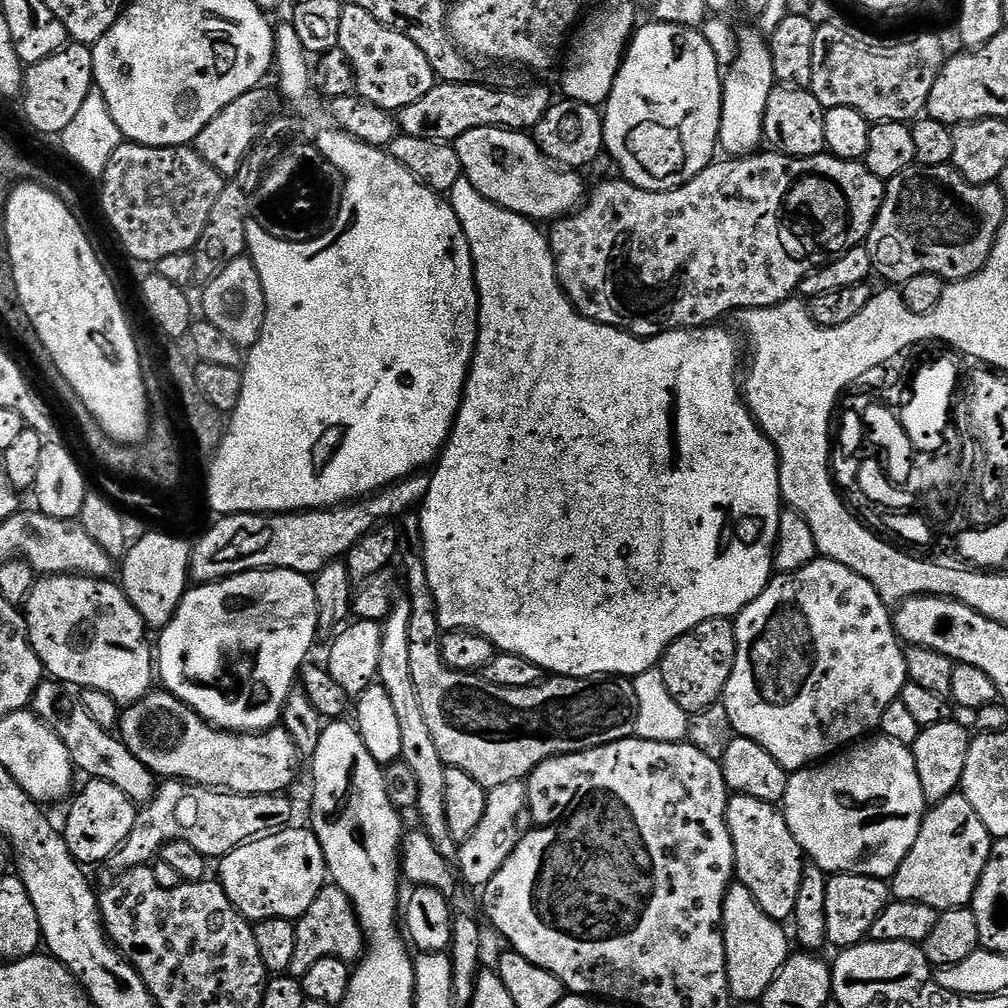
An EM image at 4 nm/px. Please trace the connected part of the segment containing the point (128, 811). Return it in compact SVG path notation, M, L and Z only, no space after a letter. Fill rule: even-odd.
M89 779L84 789L75 793L71 801L72 809L62 823L64 841L70 846L70 854L81 866L100 864L111 861L112 856L126 842L130 830L134 830L137 805L133 804L118 786L110 786L110 782Z

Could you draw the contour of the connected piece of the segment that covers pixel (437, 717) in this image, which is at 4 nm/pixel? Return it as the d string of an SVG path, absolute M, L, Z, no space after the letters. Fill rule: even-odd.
M415 511L408 512L398 524L400 533L399 563L404 563L404 576L408 579L406 599L412 606L410 614L410 675L414 678L414 690L418 690L418 702L438 746L442 762L449 768L466 770L474 782L486 790L506 786L506 782L527 781L529 774L544 760L552 756L565 756L571 752L585 752L610 742L627 740L636 736L638 722L638 698L635 683L626 676L558 676L545 678L542 683L522 690L510 690L502 686L490 686L483 675L456 672L444 665L440 637L442 629L436 620L436 603L430 590L430 582L424 565L424 539L420 518Z

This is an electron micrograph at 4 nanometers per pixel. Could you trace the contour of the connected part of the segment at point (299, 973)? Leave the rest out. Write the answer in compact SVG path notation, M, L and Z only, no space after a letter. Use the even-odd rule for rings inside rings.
M325 886L314 898L310 910L295 921L298 943L294 946L294 962L290 962L288 972L297 978L303 978L306 970L322 958L338 958L356 962L366 952L366 932L360 927L358 913L352 908L352 898L344 893L343 888Z

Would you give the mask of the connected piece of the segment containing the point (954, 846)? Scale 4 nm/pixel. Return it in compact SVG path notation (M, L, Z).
M963 794L931 805L920 824L914 846L910 846L910 854L906 854L895 876L891 877L891 895L897 900L925 904L939 913L969 907L982 870L988 865L993 843L994 838L986 826L982 826L982 818L974 814L974 806L966 802Z

